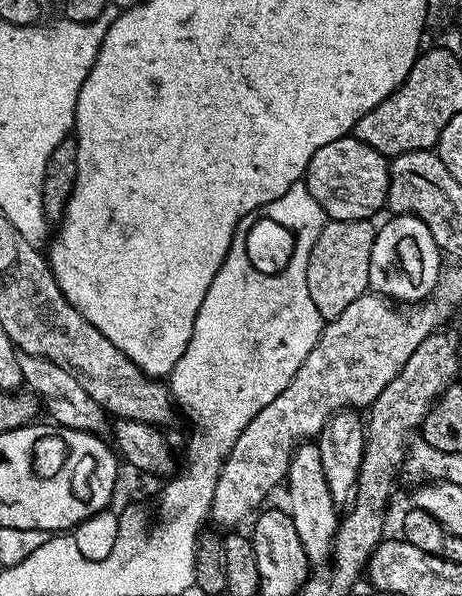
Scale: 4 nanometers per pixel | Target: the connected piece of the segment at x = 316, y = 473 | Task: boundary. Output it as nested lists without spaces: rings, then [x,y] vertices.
[[[304,442],[291,455],[285,481],[286,488],[288,504],[286,507],[297,530],[297,538],[301,538],[301,546],[305,546],[308,565],[326,565],[331,559],[331,552],[335,549],[335,531],[339,528],[341,516],[337,511],[333,494],[329,494],[329,482],[325,482],[325,470],[321,470],[318,443]]]

